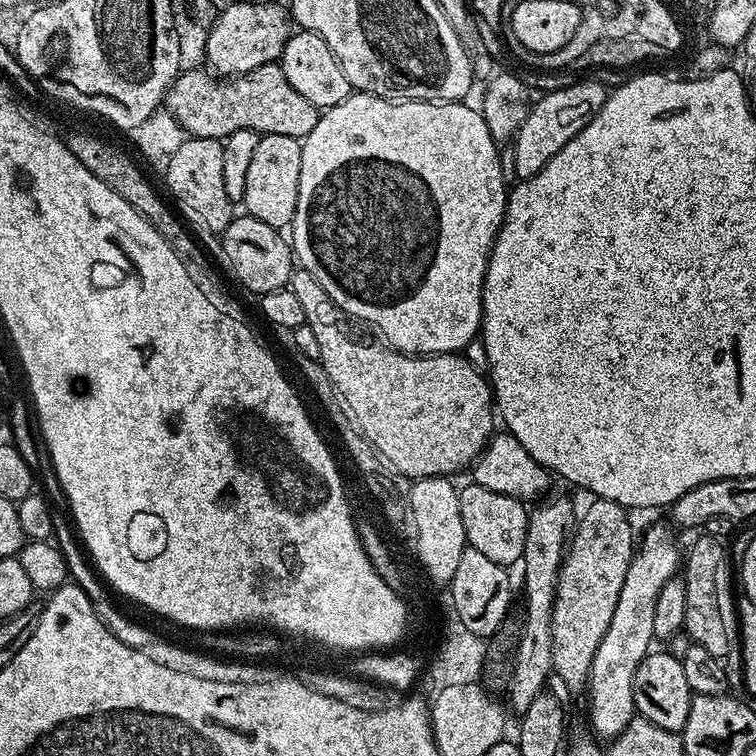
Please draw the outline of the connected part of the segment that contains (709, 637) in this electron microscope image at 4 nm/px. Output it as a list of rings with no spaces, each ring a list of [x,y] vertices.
[[[700,534],[700,537],[697,538],[696,541],[692,544],[692,549],[687,549],[686,552],[686,563],[683,565],[682,572],[686,577],[686,618],[684,619],[684,627],[683,631],[688,633],[688,639],[692,641],[692,643],[697,644],[698,646],[706,646],[706,650],[710,650],[710,654],[714,654],[715,656],[719,656],[721,658],[727,658],[728,655],[733,655],[734,645],[738,640],[738,608],[734,603],[734,596],[732,600],[732,584],[734,588],[734,564],[728,561],[728,552],[723,548],[725,546],[719,539],[716,539],[713,536],[707,534]]]

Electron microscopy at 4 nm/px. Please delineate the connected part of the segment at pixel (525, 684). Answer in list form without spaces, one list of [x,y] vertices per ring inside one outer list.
[[[552,496],[541,499],[528,513],[526,546],[524,547],[524,616],[520,629],[518,654],[514,662],[514,678],[506,693],[512,699],[512,708],[516,714],[530,710],[530,702],[545,691],[544,684],[552,672],[552,611],[556,597],[556,583],[560,573],[560,563],[570,539],[570,533],[577,523],[578,516],[572,513],[572,504],[564,496]]]

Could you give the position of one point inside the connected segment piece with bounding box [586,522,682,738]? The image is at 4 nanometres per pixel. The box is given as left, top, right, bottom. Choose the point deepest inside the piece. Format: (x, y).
(611, 707)

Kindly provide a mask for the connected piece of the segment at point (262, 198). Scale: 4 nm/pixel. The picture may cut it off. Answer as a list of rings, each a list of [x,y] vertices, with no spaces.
[[[286,134],[261,135],[250,167],[246,169],[246,190],[242,201],[243,211],[266,222],[266,226],[287,229],[298,206],[298,182],[302,178],[302,143],[297,137]]]

